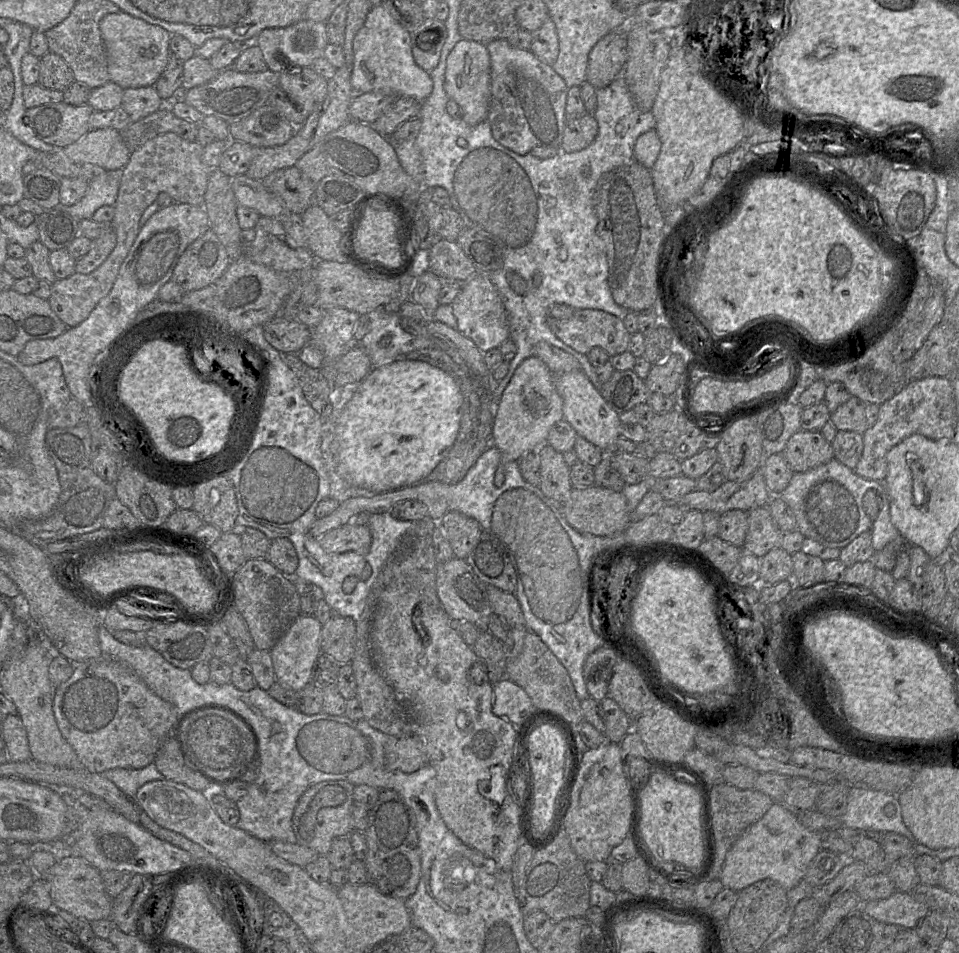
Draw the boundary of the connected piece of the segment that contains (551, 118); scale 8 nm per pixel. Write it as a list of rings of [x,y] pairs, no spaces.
[[[507,39],[492,40],[486,47],[491,61],[488,121],[493,137],[521,155],[537,146],[559,148],[566,126],[568,87],[564,79],[530,50],[514,47]]]

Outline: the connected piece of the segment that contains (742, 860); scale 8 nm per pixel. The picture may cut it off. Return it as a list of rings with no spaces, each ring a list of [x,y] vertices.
[[[775,802],[764,816],[750,825],[726,854],[720,881],[724,888],[740,892],[751,884],[770,879],[790,890],[799,884],[806,870],[821,849],[819,832],[804,827],[797,815],[780,802]]]

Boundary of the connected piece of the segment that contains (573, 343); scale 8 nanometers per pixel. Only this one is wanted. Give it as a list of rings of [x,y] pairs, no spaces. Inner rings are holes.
[[[575,309],[568,319],[554,319],[547,311],[547,323],[553,333],[575,351],[588,354],[594,347],[604,349],[612,357],[629,349],[631,334],[624,326],[623,320],[599,309]]]

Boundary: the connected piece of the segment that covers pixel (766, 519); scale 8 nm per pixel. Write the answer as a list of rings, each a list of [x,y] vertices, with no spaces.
[[[767,506],[753,509],[748,512],[748,531],[743,551],[761,558],[770,550],[780,547],[782,535]]]

